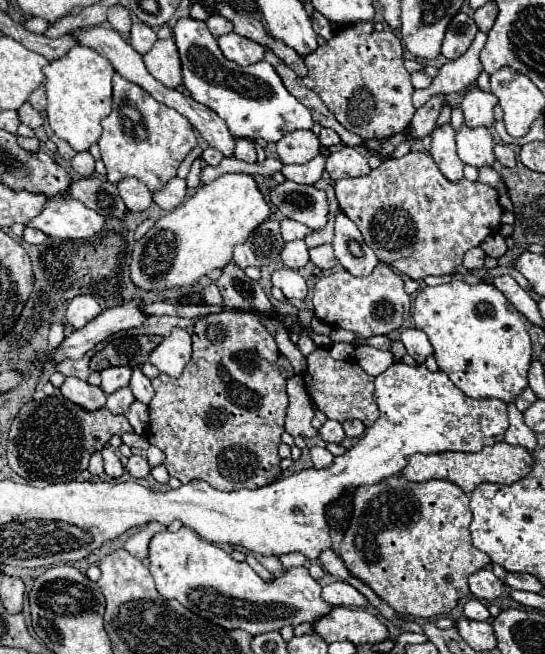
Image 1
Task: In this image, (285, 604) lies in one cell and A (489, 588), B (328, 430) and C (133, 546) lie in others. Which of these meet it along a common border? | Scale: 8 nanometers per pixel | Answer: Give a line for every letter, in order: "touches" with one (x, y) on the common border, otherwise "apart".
A: apart
B: apart
C: touches (150, 541)

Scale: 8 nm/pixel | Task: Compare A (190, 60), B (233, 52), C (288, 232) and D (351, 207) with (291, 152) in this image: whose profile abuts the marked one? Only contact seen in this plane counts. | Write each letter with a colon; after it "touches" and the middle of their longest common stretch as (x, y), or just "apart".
A: touches (290, 131)
B: apart
C: apart
D: apart

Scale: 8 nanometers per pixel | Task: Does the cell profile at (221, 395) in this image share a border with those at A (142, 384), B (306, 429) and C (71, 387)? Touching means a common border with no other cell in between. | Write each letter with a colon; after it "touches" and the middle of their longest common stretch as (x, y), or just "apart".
A: touches (153, 391)
B: touches (288, 403)
C: apart

